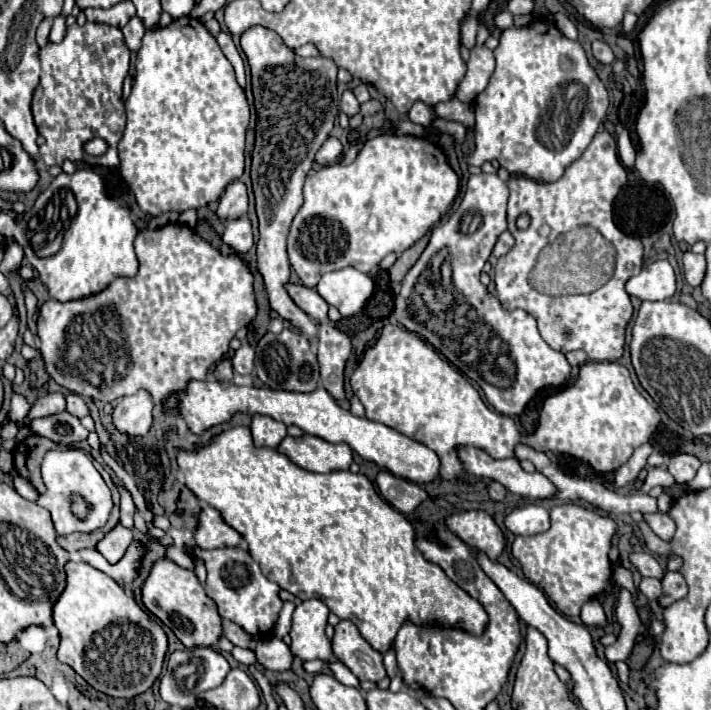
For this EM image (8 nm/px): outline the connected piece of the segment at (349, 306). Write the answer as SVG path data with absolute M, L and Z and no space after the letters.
M345 267L323 275L315 289L329 305L335 305L343 317L351 317L363 309L373 287L375 283L367 273Z

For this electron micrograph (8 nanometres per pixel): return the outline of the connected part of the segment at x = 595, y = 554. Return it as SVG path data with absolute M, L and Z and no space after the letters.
M575 503L553 507L551 525L553 527L541 535L515 541L513 557L519 559L523 575L543 589L563 615L575 617L579 615L583 603L595 599L609 583L611 561L607 553L611 549L611 539L617 531L617 525L609 515L597 515L597 511Z

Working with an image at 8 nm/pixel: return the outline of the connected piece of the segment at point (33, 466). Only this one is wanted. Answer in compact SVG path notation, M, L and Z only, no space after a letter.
M31 433L27 439L23 439L17 449L13 451L13 465L15 465L15 471L23 477L23 479L29 479L29 483L39 491L43 493L45 491L45 485L41 481L41 461L43 461L43 455L53 449L53 441L41 437L41 435L35 435Z

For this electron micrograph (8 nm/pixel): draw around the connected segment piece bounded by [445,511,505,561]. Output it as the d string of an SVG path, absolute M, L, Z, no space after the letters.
M485 511L455 513L445 519L445 527L455 533L463 543L487 553L489 559L497 559L505 549L503 531Z

